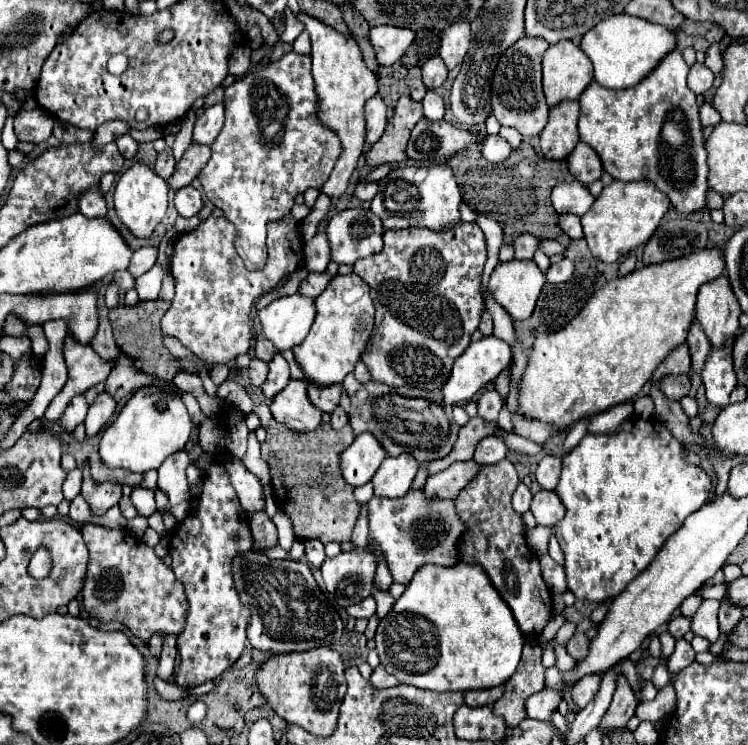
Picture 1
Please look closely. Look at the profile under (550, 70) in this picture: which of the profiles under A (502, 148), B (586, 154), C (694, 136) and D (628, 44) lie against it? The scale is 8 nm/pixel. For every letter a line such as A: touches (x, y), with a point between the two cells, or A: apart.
A: apart
B: apart
C: touches (585, 88)
D: touches (589, 60)

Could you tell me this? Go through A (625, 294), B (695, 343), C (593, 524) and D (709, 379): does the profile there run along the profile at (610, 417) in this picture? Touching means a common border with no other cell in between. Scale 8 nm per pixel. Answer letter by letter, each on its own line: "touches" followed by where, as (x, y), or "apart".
A: touches (611, 407)
B: apart
C: touches (613, 433)
D: apart

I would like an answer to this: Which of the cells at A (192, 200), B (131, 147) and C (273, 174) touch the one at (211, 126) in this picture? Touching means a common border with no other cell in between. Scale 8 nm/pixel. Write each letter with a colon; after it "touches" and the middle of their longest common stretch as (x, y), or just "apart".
A: apart
B: apart
C: touches (223, 123)

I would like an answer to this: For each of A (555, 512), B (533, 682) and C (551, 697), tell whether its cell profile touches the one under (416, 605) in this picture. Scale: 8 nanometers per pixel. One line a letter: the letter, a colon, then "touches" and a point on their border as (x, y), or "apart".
A: apart
B: touches (518, 662)
C: apart

